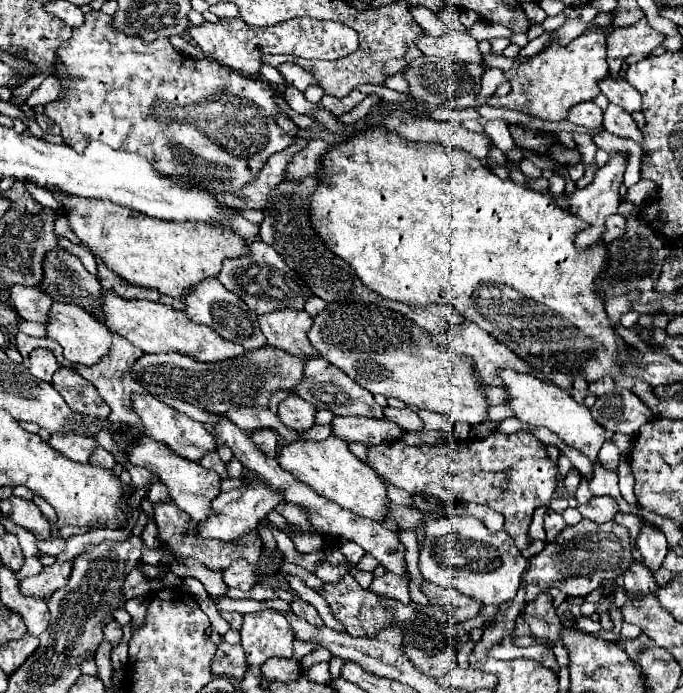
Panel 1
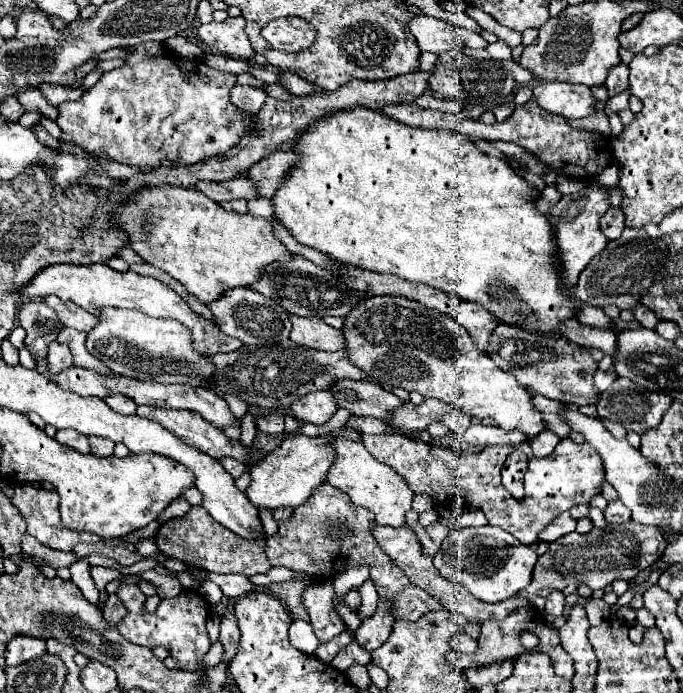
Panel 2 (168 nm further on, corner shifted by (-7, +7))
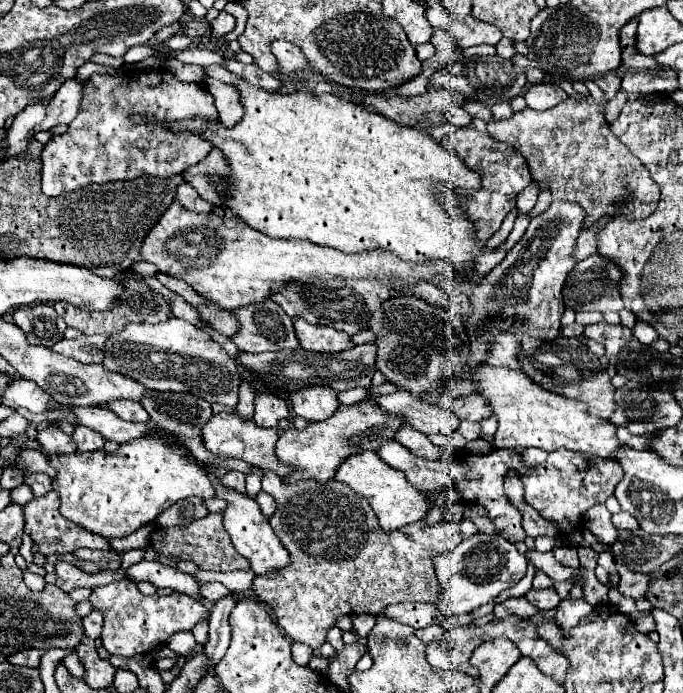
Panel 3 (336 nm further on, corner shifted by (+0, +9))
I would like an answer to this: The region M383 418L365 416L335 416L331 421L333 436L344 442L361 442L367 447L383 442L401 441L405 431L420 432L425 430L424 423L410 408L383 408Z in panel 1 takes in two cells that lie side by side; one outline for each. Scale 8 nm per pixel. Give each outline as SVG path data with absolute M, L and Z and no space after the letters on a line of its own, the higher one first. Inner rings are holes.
M387 406L383 408L384 417L388 418L388 420L393 420L396 424L399 424L404 431L408 432L420 432L425 430L424 423L416 412L413 412L410 408L392 408L391 406Z
M335 416L331 421L333 436L344 442L361 442L367 447L383 442L401 441L404 429L388 418L370 418L365 416Z

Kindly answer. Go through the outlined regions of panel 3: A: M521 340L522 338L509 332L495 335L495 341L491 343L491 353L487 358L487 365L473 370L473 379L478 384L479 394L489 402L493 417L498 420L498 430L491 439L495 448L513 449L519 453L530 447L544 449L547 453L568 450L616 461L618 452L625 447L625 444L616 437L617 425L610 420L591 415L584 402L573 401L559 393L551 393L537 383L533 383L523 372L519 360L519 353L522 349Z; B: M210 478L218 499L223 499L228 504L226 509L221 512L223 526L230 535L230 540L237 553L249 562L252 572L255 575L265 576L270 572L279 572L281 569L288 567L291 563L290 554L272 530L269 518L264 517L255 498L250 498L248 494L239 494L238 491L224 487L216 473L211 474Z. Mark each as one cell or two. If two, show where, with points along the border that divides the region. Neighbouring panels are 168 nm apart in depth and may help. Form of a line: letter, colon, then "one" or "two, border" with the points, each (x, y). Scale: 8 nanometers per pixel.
A: two, border (487, 365), (492, 364), (512, 370), (521, 370)
B: one

